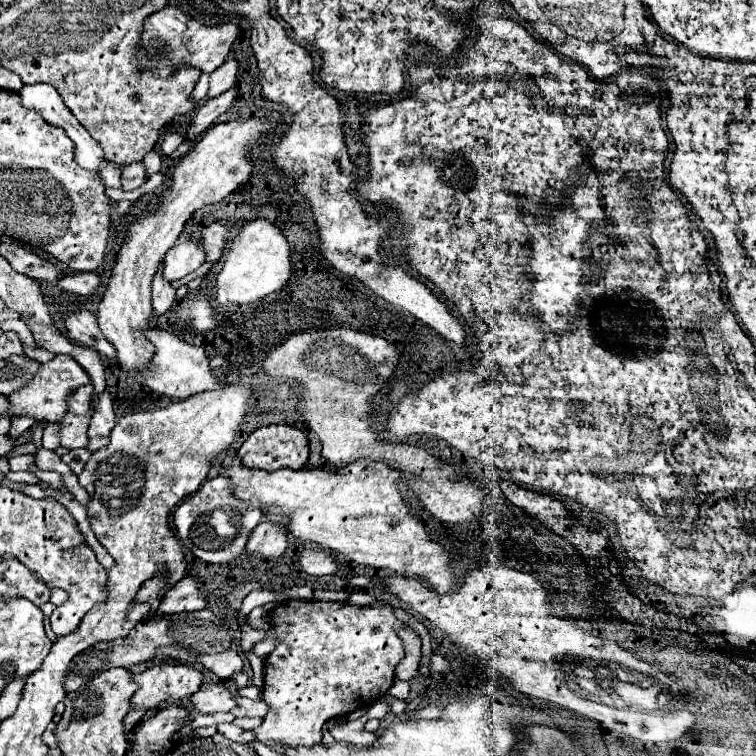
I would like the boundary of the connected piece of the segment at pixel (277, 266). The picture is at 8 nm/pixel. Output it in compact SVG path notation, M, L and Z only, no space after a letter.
M257 218L243 226L235 236L229 252L223 258L223 268L217 274L217 296L223 296L223 304L245 304L265 298L281 290L293 276L291 244L281 228L269 220Z

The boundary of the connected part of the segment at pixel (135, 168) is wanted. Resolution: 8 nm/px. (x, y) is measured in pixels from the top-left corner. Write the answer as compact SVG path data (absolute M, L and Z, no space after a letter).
M143 162L137 164L129 164L123 168L121 172L121 182L123 182L123 190L135 190L141 188L147 182L147 170Z

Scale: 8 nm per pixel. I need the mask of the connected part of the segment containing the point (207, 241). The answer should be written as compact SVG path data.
M213 222L205 228L199 228L197 232L189 234L189 236L201 238L201 242L205 244L205 250L207 250L207 262L217 262L225 254L225 246L231 236L231 228L225 222Z

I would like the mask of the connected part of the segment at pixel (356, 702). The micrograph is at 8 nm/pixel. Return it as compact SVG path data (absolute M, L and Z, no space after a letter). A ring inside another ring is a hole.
M287 600L269 618L273 628L265 632L253 630L243 622L239 644L245 652L268 635L273 635L278 642L265 660L265 686L261 696L269 704L271 714L253 732L259 742L281 754L285 746L321 744L321 730L327 720L379 702L393 684L397 662L405 656L397 628L407 628L407 624L395 618L395 608L389 604L369 608L347 602Z

